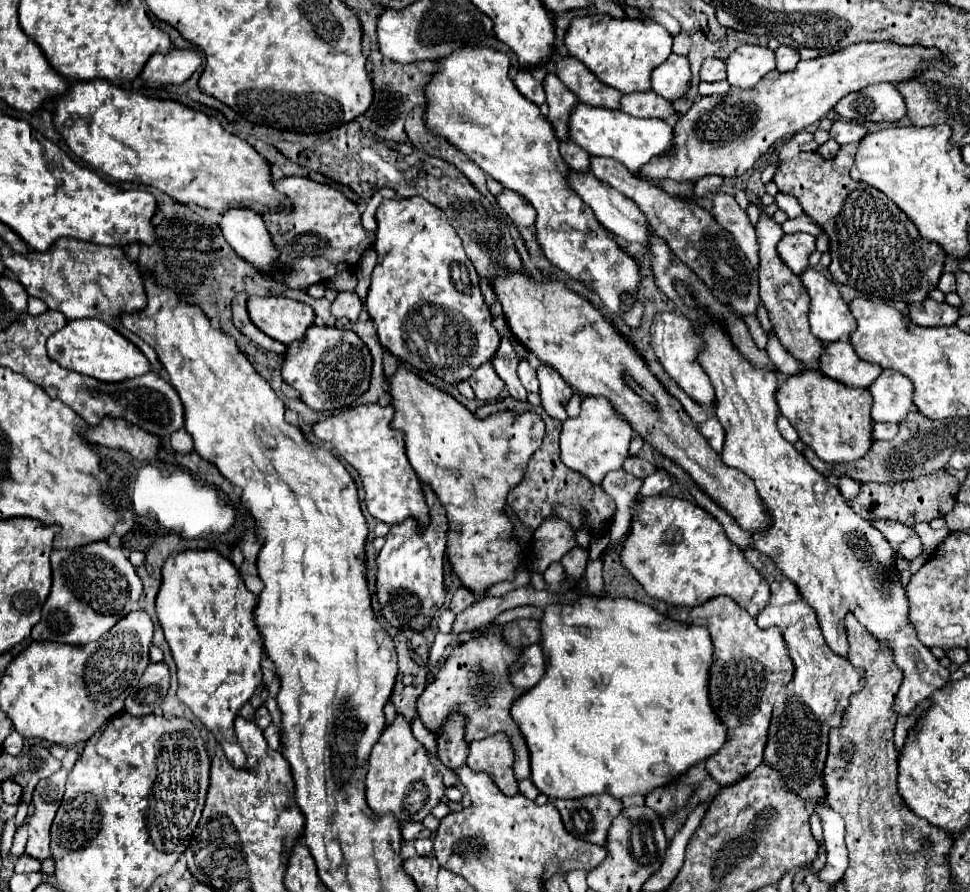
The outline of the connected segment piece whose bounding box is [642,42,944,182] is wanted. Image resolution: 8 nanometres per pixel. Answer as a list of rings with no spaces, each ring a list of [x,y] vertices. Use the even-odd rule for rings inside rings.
[[[864,42],[822,58],[800,60],[790,72],[772,70],[764,76],[764,82],[752,90],[732,86],[726,96],[702,96],[674,126],[674,154],[654,158],[642,166],[642,176],[650,182],[660,178],[696,182],[706,174],[742,176],[776,140],[794,136],[806,126],[826,118],[826,114],[846,94],[876,82],[894,84],[898,80],[906,80],[920,70],[922,60],[934,62],[940,58],[944,56],[936,48]]]

